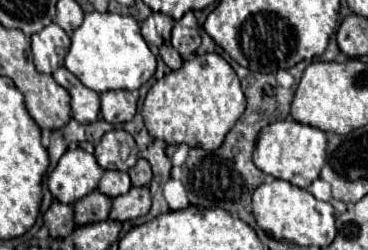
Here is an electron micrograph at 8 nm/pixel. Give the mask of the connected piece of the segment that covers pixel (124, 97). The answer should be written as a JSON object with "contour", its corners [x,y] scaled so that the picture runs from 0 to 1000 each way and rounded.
{"contour":[[[285,364],[274,372],[274,452],[302,500],[329,500],[361,476],[372,436],[372,396],[356,364]]]}

